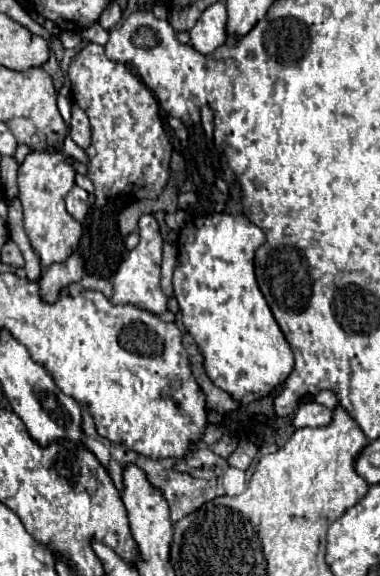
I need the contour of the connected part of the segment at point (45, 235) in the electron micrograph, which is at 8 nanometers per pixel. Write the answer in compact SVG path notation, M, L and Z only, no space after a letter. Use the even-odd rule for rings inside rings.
M30 152L18 172L18 198L24 212L24 230L44 266L64 262L78 246L82 226L66 212L64 198L74 186L76 172L62 152Z

